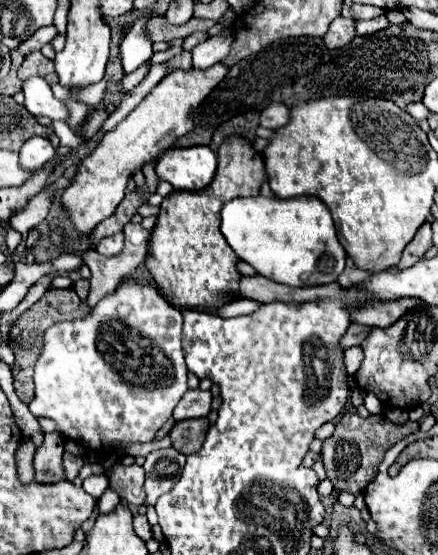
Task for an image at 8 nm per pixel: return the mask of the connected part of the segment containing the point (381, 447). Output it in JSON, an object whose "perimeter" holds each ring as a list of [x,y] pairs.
{"perimeter":[[[352,407],[336,423],[334,435],[324,441],[322,461],[324,461],[326,475],[332,481],[336,491],[348,491],[352,495],[362,495],[364,487],[376,477],[378,465],[384,459],[384,453],[394,443],[398,443],[402,437],[418,431],[418,423],[416,421],[406,421],[402,425],[396,425],[390,419],[386,419],[384,415],[372,415],[368,419],[370,421],[366,425],[366,419],[362,419],[358,415],[358,411]]]}

